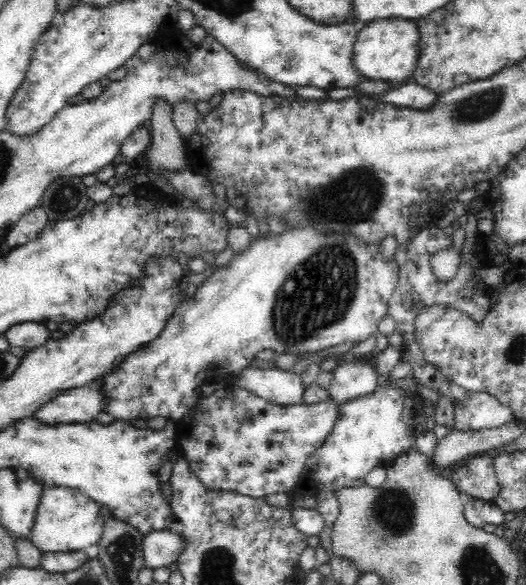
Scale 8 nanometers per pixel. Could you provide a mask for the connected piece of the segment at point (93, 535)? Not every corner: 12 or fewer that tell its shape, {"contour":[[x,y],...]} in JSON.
{"contour":[[45,487],[28,537],[42,553],[98,544],[106,511]]}

